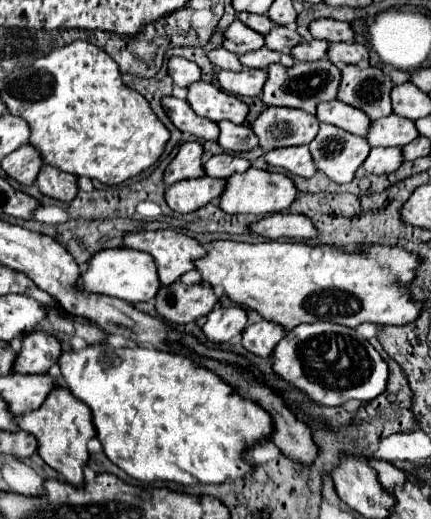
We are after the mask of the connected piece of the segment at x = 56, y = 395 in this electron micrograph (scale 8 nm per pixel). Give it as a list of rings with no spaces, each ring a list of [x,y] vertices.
[[[57,383],[57,387],[47,395],[47,401],[43,401],[43,405],[39,409],[29,411],[19,419],[19,427],[23,431],[35,435],[35,439],[39,441],[37,453],[41,455],[41,459],[47,465],[51,465],[55,471],[59,471],[67,483],[71,483],[71,485],[83,483],[83,467],[89,459],[87,441],[91,437],[95,437],[91,409],[83,401],[73,397],[67,387]]]

